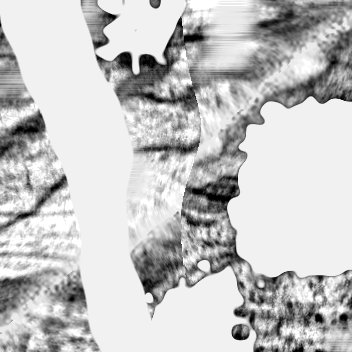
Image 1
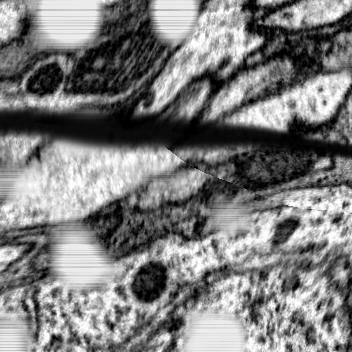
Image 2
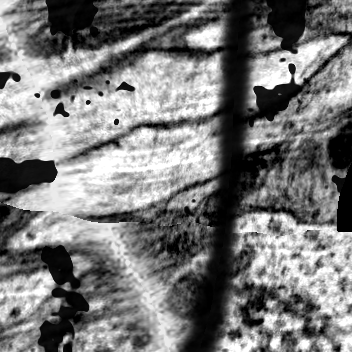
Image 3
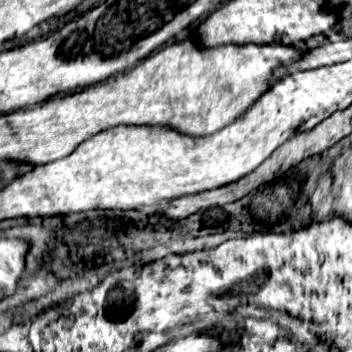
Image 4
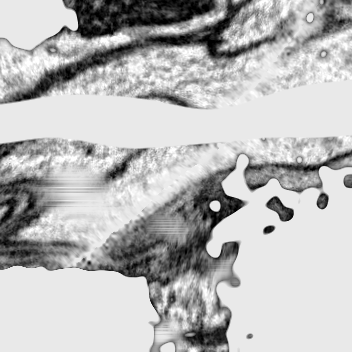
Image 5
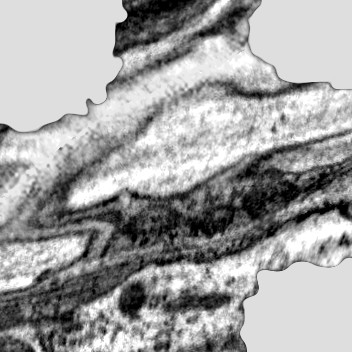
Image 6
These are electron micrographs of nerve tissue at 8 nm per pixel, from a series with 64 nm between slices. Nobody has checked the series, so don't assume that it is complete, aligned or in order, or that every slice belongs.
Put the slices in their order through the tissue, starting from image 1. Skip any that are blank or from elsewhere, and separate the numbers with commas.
1, 2, 3, 4, 5, 6

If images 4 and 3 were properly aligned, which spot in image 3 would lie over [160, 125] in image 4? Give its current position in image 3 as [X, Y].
[181, 112]

